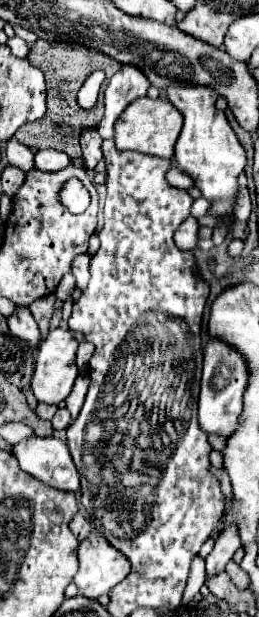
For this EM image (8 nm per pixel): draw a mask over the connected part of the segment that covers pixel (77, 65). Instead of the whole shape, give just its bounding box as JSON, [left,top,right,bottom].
[16,41,102,157]

